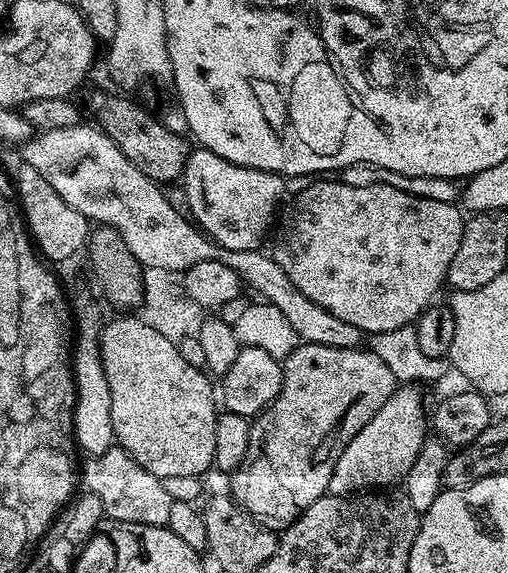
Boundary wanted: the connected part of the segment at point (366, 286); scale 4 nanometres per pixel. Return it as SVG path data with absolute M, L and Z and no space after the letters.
M316 180L309 188L292 195L289 207L284 207L279 218L277 230L277 243L271 249L271 255L287 274L287 277L295 288L311 301L314 301L319 308L326 309L332 316L345 320L347 324L353 325L366 335L381 334L388 336L395 328L416 323L417 318L434 301L433 298L441 290L441 285L446 285L451 260L455 260L455 252L459 252L459 240L465 231L466 219L461 218L462 211L456 210L453 202L440 202L439 200L427 200L419 196L411 196L407 192L399 192L399 188L390 186L372 186L371 188L351 188L351 184L343 184L339 180Z

